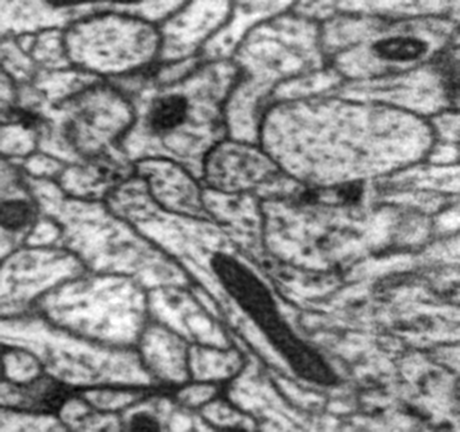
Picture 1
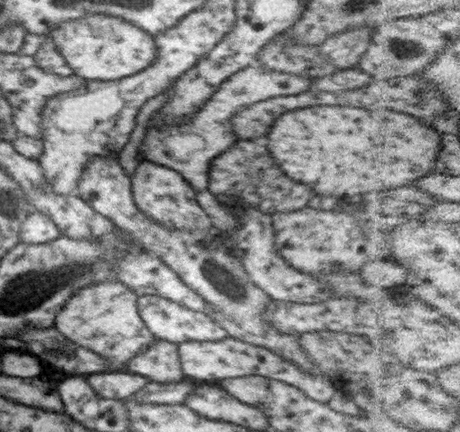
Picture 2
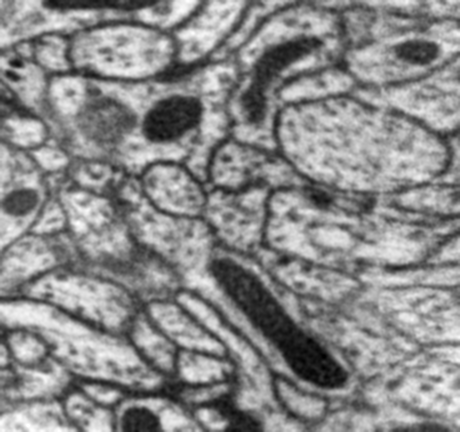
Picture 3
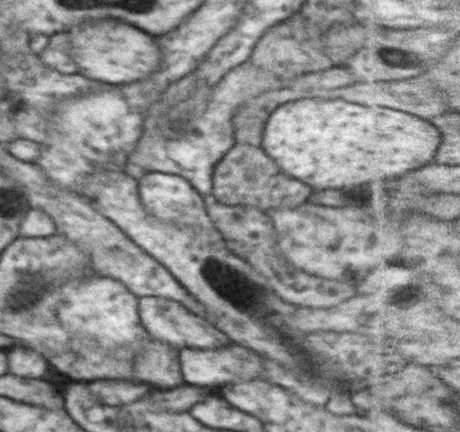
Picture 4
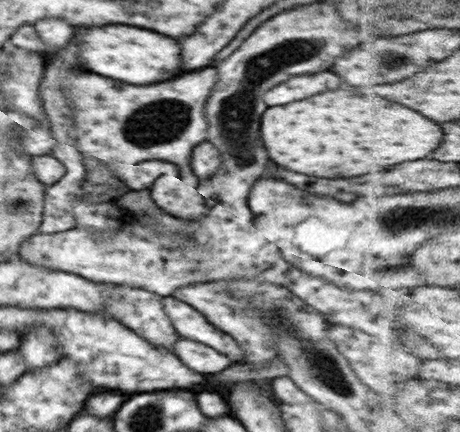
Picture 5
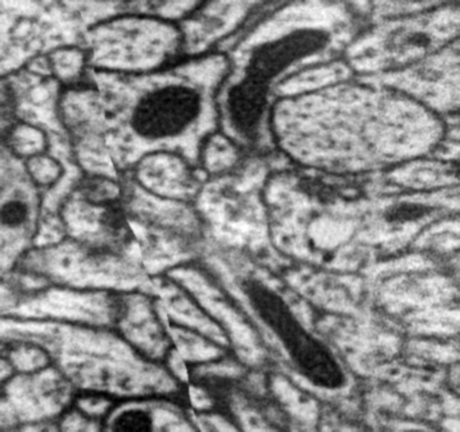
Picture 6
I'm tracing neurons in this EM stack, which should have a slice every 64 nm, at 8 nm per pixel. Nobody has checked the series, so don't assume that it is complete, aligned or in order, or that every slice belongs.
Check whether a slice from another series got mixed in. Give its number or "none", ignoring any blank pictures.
none

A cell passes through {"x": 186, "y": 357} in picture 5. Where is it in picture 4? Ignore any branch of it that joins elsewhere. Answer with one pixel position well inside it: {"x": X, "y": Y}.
{"x": 203, "y": 368}

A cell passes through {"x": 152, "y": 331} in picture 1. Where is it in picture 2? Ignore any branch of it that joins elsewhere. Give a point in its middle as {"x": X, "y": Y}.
{"x": 160, "y": 363}

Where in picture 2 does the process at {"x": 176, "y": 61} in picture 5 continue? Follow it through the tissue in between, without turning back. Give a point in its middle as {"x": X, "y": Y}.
{"x": 100, "y": 47}

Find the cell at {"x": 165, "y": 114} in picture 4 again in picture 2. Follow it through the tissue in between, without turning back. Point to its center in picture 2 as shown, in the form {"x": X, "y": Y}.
{"x": 185, "y": 148}

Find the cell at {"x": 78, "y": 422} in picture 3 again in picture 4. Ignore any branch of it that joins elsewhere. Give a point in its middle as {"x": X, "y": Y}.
{"x": 102, "y": 420}

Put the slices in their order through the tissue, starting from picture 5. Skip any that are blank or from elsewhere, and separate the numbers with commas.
5, 6, 3, 1, 4, 2

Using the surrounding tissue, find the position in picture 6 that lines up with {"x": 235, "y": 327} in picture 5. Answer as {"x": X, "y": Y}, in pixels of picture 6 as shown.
{"x": 227, "y": 316}

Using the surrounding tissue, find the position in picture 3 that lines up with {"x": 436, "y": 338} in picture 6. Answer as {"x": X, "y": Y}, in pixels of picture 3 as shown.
{"x": 453, "y": 342}

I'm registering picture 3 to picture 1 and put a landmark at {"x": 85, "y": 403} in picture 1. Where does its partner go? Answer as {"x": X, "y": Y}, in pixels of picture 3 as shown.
{"x": 88, "y": 394}

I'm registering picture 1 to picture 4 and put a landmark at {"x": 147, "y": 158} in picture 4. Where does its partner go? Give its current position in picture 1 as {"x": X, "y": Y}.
{"x": 140, "y": 145}

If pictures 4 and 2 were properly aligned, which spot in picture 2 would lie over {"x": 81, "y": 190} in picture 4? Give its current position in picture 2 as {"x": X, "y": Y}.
{"x": 83, "y": 186}

